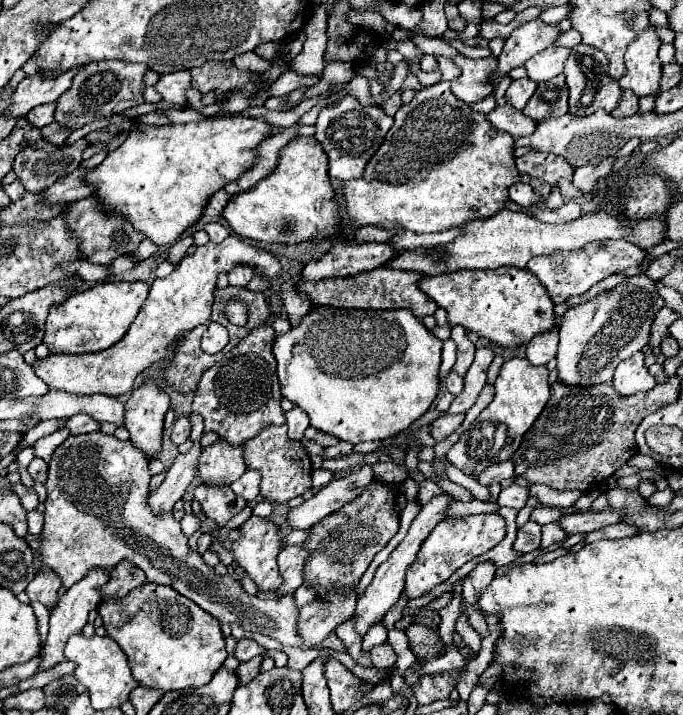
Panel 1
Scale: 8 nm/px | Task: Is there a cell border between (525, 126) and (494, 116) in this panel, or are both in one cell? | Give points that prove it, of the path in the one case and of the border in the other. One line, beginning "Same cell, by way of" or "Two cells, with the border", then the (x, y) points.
Same cell, by way of (519, 128)

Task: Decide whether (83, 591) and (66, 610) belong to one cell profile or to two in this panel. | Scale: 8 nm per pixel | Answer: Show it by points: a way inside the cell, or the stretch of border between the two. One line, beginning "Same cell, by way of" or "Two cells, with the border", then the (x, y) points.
Same cell, by way of (70, 599)

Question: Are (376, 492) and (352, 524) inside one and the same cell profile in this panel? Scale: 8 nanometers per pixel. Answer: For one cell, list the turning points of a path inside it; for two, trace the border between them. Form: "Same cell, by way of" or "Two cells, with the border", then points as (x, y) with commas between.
Same cell, by way of (372, 510)

